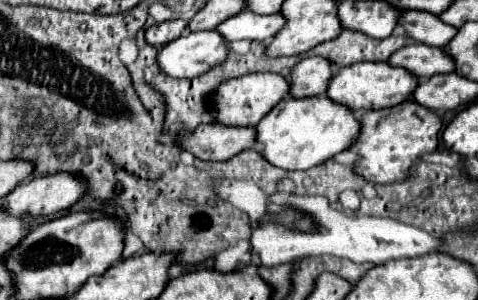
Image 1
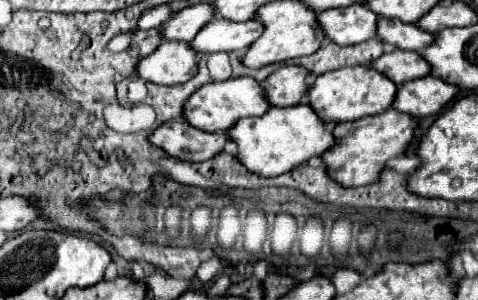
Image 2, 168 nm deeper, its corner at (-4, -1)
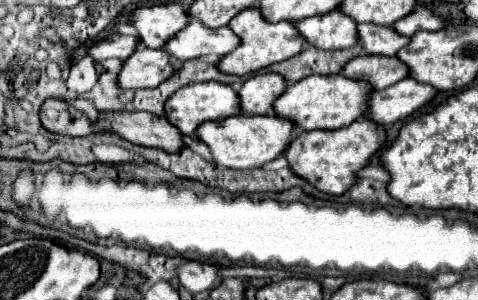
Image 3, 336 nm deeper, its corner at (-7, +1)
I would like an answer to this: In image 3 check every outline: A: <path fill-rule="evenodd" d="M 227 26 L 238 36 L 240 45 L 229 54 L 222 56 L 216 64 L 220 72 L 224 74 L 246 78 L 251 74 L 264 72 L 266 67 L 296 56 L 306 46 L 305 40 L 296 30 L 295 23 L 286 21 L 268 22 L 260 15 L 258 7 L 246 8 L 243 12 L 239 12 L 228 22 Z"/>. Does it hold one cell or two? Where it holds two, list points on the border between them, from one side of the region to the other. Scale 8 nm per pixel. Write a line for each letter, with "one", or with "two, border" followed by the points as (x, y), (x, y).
A: one

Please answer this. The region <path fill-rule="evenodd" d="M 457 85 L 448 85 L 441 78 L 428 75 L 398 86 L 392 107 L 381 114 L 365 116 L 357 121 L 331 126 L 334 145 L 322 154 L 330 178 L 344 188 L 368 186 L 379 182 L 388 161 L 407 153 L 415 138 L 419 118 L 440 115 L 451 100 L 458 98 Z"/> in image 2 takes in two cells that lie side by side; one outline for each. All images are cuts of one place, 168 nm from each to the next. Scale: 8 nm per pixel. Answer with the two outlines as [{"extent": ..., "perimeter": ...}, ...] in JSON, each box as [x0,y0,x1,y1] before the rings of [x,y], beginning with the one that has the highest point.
[{"extent":[392,75,458,117],"perimeter":[[[428,75],[398,86],[392,108],[413,117],[440,115],[451,100],[458,98],[457,85],[448,85],[441,78]]]},{"extent":[322,107,418,188],"perimeter":[[[389,107],[381,114],[331,126],[334,145],[322,154],[330,178],[344,188],[368,186],[379,182],[388,161],[407,153],[415,138],[418,117]]]}]

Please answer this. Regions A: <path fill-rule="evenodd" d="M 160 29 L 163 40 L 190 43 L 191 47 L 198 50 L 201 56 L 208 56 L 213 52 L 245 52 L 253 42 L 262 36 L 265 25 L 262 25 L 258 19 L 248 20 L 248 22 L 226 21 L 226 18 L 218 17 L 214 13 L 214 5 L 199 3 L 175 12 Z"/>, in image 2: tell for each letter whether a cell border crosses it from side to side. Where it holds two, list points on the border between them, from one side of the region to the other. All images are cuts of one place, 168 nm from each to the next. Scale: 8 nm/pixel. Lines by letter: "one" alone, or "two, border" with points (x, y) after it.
A: two, border (217, 16), (208, 21), (194, 35), (190, 43)

